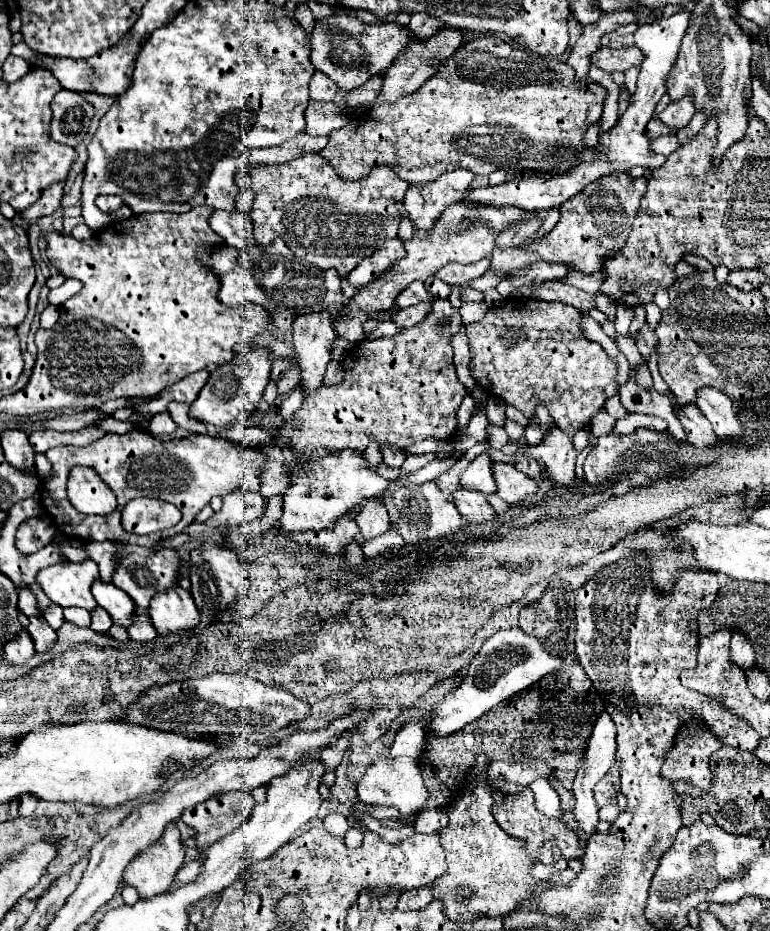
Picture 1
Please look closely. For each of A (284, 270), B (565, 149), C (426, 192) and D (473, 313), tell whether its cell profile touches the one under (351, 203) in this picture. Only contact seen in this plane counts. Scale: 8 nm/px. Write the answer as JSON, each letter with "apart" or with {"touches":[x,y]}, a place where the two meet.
{"A":{"touches":[305,259]},"B":{"touches":[365,177]},"C":{"touches":[405,194]},"D":"apart"}

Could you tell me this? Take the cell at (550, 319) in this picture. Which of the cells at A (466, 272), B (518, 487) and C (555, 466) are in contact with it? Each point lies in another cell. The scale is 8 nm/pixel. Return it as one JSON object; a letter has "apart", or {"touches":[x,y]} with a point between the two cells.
{"A":"apart","B":"apart","C":{"touches":[563,431]}}

